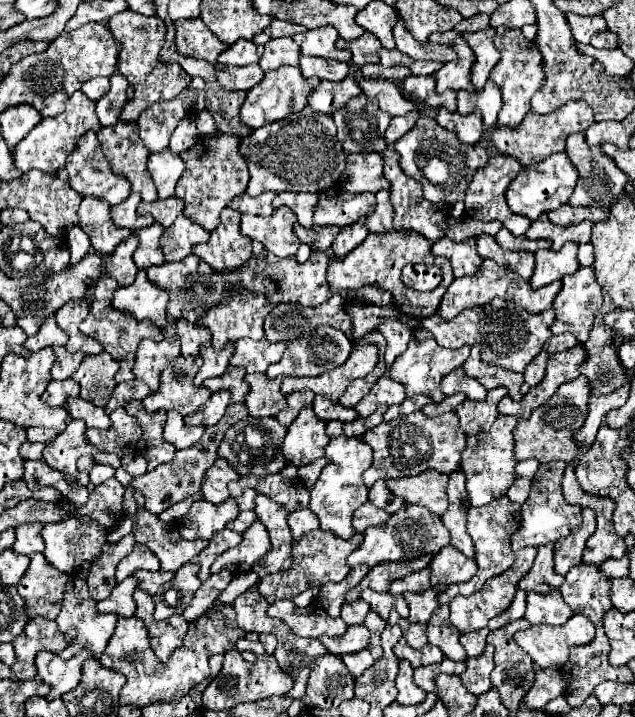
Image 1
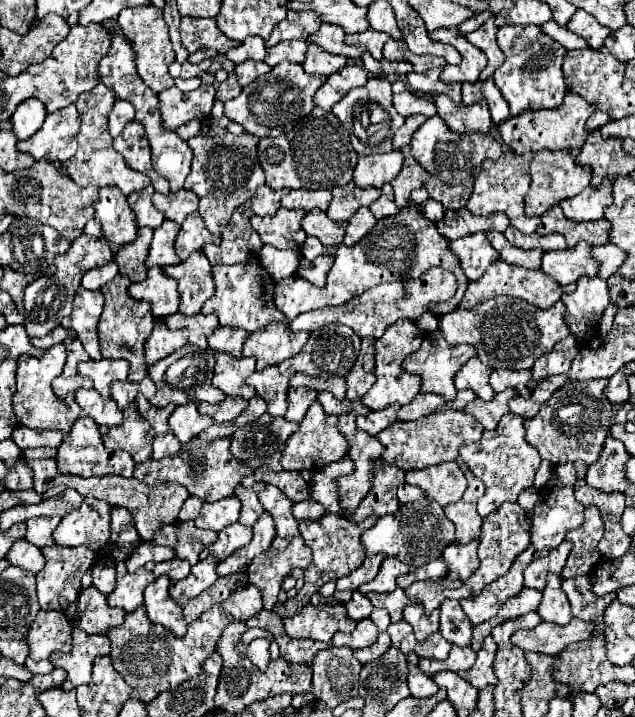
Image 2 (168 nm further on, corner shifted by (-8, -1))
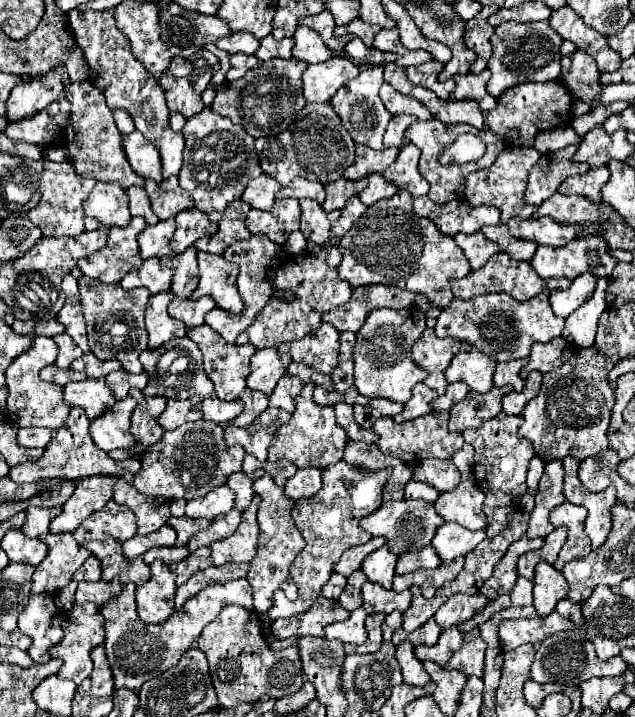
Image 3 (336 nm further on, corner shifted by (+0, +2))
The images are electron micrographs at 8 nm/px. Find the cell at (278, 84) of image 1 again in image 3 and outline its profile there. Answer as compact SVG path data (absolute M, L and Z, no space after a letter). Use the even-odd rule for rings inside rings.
M270 59L260 67L250 69L242 79L234 83L222 83L216 91L212 111L220 117L232 119L232 123L242 125L254 139L278 135L284 131L306 105L302 95L302 71L306 69L304 61L296 59Z

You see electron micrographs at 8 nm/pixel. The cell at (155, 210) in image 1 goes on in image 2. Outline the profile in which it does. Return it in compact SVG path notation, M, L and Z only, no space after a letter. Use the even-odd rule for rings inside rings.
M178 190L176 194L154 194L152 202L156 206L156 210L160 210L164 214L166 220L172 220L176 224L182 224L184 218L192 212L196 212L198 208L198 196L194 192L188 190Z

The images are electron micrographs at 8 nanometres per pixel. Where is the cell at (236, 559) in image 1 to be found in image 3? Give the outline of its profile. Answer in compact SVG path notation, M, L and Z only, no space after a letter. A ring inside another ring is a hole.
M254 495L250 507L242 513L242 521L238 529L222 539L212 543L212 559L214 565L224 565L224 563L248 563L254 557L256 545L258 545L258 521L256 521L256 511L258 511L260 499Z

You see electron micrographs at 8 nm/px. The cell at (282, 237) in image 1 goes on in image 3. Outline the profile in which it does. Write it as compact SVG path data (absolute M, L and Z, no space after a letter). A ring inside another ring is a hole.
M286 197L286 199L276 199L274 207L270 211L258 211L252 209L246 225L252 235L266 235L270 241L284 245L288 235L292 231L298 231L300 223L300 205L298 199Z

